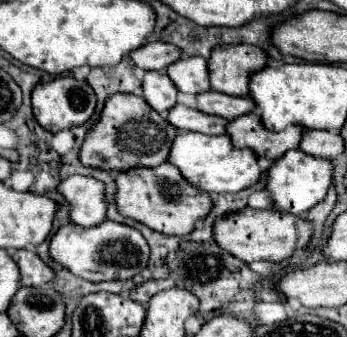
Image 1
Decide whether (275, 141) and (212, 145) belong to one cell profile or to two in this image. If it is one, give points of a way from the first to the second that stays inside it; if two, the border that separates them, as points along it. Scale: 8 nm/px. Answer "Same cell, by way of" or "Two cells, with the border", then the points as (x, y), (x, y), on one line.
Two cells, with the border (226, 133), (230, 135), (230, 138), (232, 139), (232, 144), (236, 148), (251, 148), (254, 152), (256, 152), (256, 154), (259, 157)

